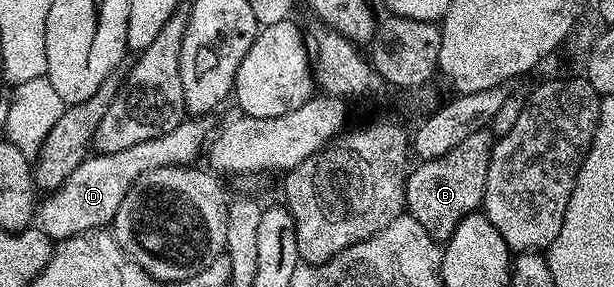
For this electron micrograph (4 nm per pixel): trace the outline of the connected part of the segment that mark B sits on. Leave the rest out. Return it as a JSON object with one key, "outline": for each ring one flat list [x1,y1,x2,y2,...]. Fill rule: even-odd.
{"outline":[[490,128,473,131,469,139,457,143,453,151,441,155,432,161,419,161,407,175,406,212,434,241,445,243,453,235,457,223,482,206,485,191,485,175,489,175,489,159,496,138]]}

